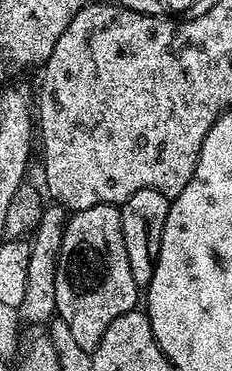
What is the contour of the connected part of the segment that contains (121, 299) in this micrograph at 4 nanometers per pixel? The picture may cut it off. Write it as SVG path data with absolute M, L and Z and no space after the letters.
M116 205L96 206L78 210L69 214L69 223L63 232L63 248L57 257L57 275L55 276L56 317L67 324L71 337L79 343L79 348L90 352L97 349L103 340L103 332L111 328L119 316L135 309L139 302L139 288L135 276L131 276L131 264L127 264L127 247L123 245L121 211Z

